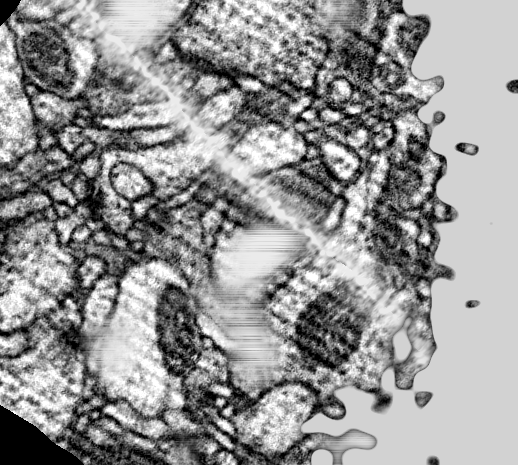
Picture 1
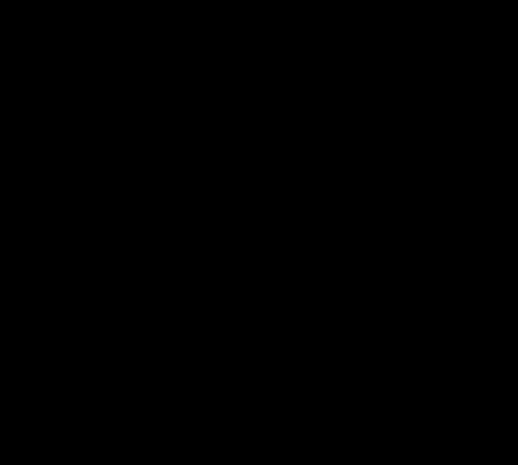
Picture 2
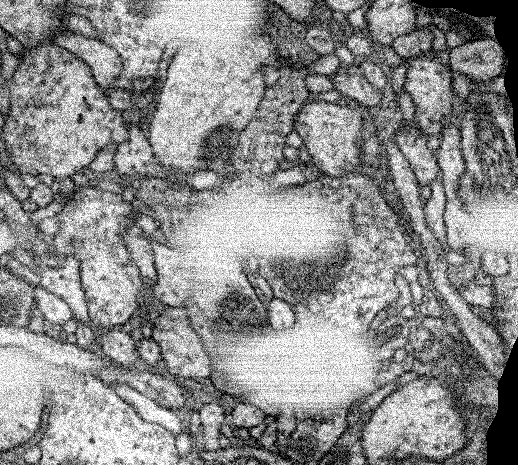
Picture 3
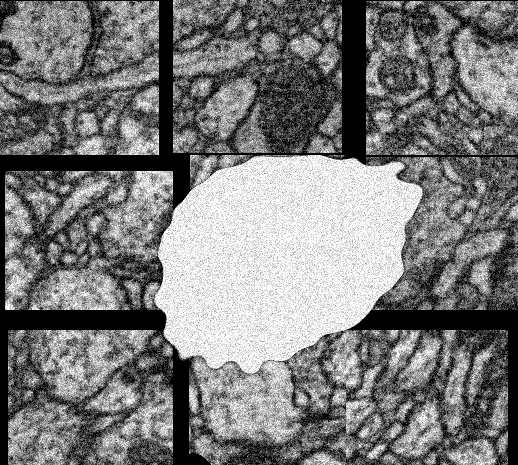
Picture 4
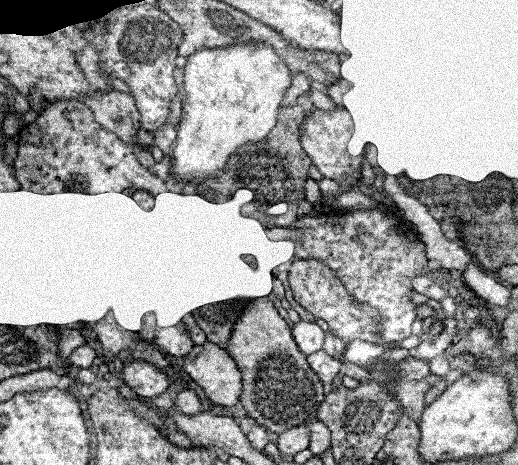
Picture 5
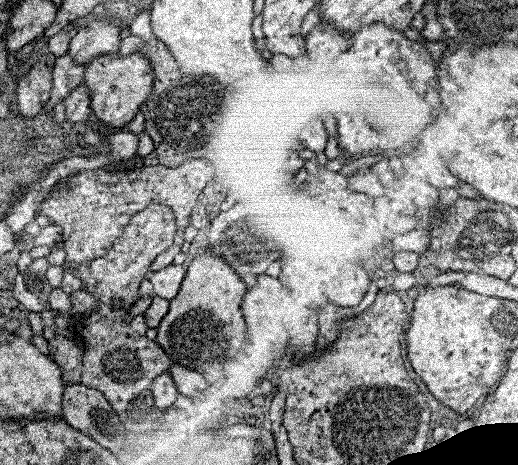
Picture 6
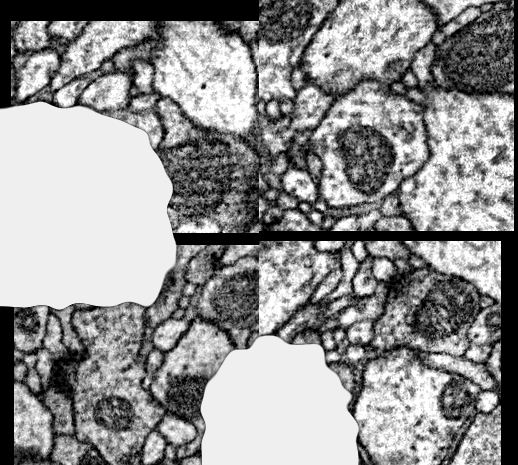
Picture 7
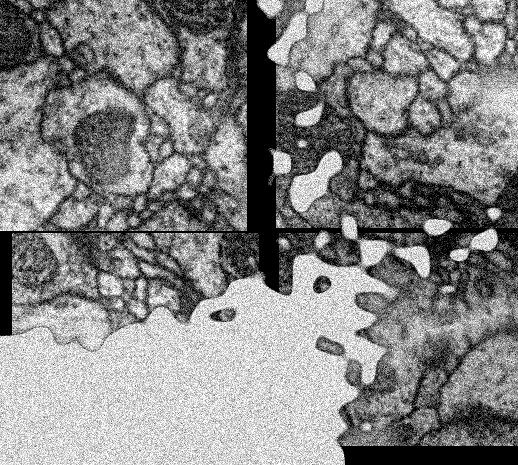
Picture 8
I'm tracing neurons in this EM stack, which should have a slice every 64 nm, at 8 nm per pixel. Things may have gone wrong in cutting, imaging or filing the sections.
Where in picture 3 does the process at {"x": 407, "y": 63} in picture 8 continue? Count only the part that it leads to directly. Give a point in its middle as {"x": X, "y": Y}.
{"x": 348, "y": 82}

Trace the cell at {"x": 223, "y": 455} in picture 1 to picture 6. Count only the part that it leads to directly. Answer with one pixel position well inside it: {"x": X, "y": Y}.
{"x": 130, "y": 46}

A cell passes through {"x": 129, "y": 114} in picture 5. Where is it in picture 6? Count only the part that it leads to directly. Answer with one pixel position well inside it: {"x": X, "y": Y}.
{"x": 325, "y": 45}

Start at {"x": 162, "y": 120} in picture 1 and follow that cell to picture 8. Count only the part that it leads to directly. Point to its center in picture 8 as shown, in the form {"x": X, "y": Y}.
{"x": 109, "y": 285}

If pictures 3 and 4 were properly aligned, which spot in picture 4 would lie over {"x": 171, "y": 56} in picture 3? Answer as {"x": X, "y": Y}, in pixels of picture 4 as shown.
{"x": 194, "y": 402}

